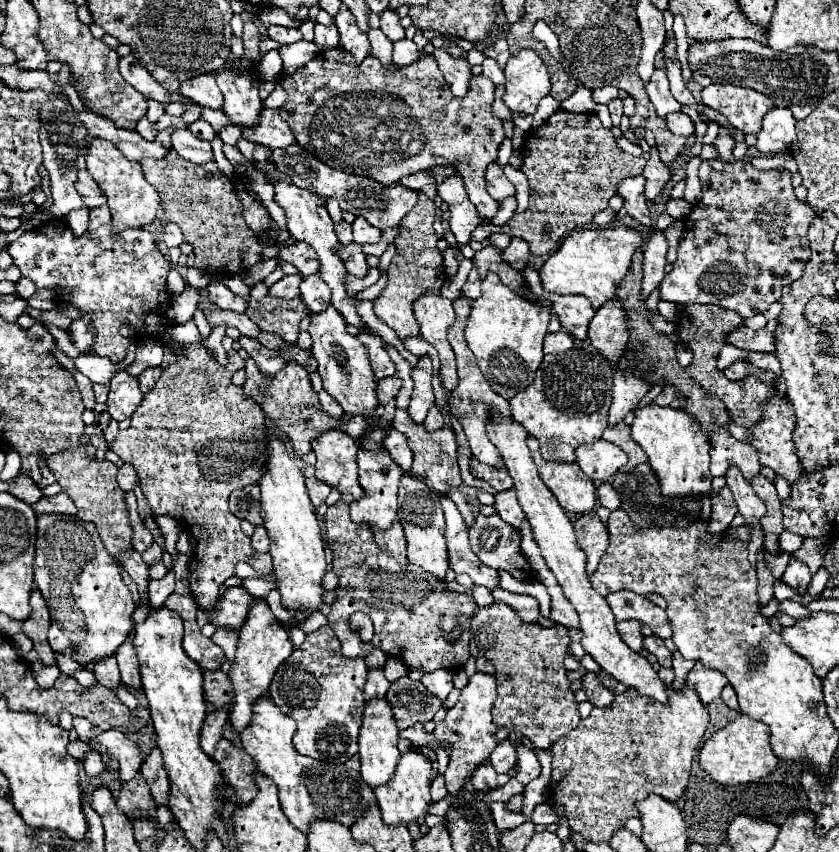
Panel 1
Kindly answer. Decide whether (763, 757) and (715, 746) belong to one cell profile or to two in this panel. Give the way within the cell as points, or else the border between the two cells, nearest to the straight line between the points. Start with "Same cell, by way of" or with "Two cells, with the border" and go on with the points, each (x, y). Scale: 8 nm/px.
Same cell, by way of (739, 751)

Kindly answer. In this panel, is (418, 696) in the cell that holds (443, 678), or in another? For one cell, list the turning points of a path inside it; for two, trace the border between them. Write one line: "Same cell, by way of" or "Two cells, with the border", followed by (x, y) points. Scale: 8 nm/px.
Two cells, with the border (420, 680), (422, 685), (426, 687), (426, 689), (432, 695), (435, 695), (436, 697), (438, 697), (440, 701), (443, 702)

